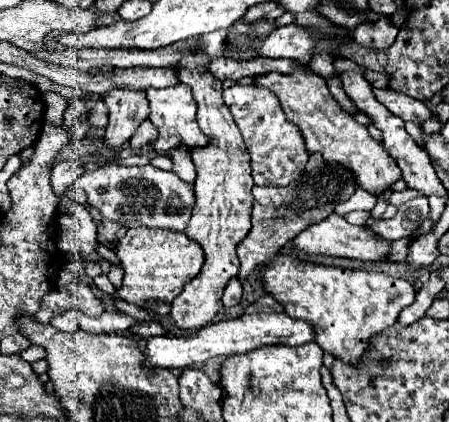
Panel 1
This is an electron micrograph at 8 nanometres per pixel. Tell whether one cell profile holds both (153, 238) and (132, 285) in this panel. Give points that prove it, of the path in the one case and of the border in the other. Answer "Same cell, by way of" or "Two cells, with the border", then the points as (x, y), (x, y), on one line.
Same cell, by way of (147, 264)

